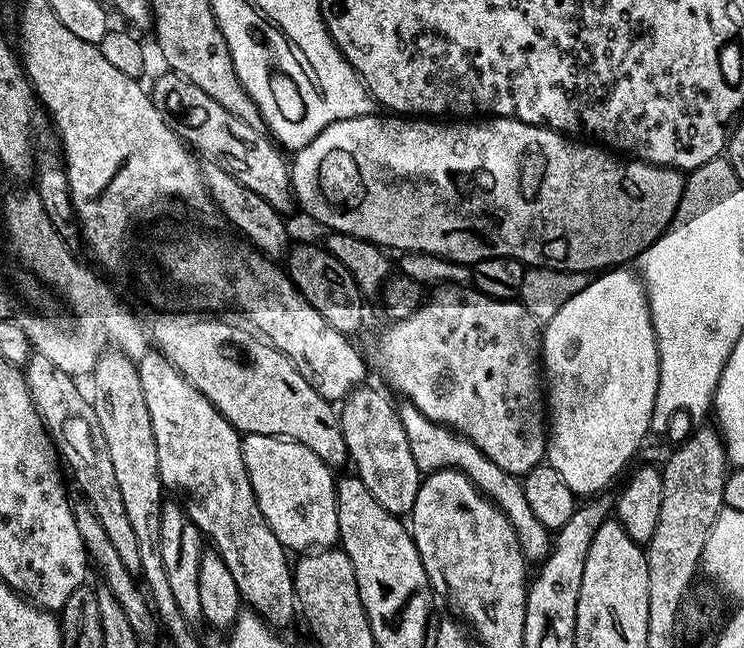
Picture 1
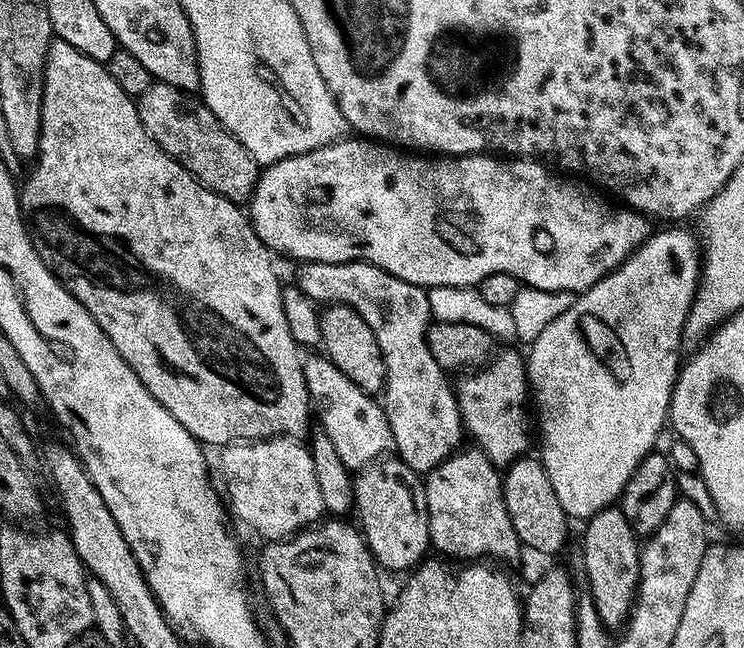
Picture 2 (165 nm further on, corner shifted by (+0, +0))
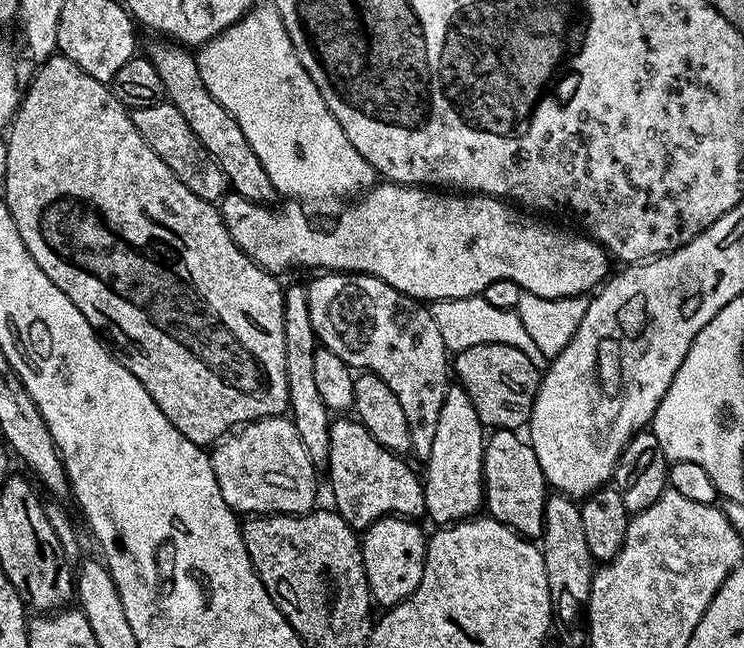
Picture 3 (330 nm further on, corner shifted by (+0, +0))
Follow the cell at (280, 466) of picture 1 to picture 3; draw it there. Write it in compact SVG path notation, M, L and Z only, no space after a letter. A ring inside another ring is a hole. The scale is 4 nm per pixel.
M267 416L265 420L253 420L251 424L237 427L211 449L210 455L218 490L222 490L222 498L237 514L299 514L317 507L318 468L310 462L310 454L306 454L306 446L302 446L302 438L298 438L298 430L291 419Z

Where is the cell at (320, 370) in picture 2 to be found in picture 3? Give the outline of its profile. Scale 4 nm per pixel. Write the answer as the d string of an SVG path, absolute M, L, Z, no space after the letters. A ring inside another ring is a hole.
M336 418L330 426L330 454L326 471L332 483L332 500L335 511L339 512L351 528L365 530L383 516L420 518L425 515L424 485L421 477L407 464L403 455L391 452L374 439L370 430L362 426L355 418Z

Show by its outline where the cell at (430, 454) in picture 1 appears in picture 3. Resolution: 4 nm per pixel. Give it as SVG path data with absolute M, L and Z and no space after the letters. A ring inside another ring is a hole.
M326 272L317 276L320 277L314 279L311 283L308 282L306 287L308 289L307 301L310 305L310 322L314 326L319 343L323 347L329 348L334 354L338 354L338 358L342 358L342 362L346 362L349 368L372 372L378 378L382 378L382 382L386 382L386 386L390 386L390 390L394 390L394 394L398 397L398 403L402 405L402 410L406 413L406 422L410 422L410 438L412 439L411 455L413 457L417 456L420 462L427 461L430 449L434 446L434 433L438 427L438 414L442 414L446 390L450 386L450 352L444 346L444 341L439 334L438 325L435 318L432 317L431 311L421 301L413 300L410 296L402 295L376 276L368 276L364 273L337 272Z

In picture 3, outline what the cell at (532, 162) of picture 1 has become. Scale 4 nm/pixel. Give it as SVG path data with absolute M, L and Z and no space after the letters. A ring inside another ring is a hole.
M377 182L352 203L356 202L342 209L329 228L315 228L308 221L307 214L300 209L303 207L296 202L285 203L288 205L281 212L275 212L268 204L259 204L250 198L242 198L242 194L229 191L219 201L218 207L232 241L268 272L281 274L291 264L301 264L304 268L320 268L316 270L364 273L376 276L402 295L421 302L479 296L486 286L490 286L490 282L498 278L510 278L518 282L524 292L557 300L563 296L591 293L609 275L610 257L591 236L579 231L563 232L560 228L551 228L540 221L543 219L525 214L504 198L457 194L452 190L429 190L414 184Z

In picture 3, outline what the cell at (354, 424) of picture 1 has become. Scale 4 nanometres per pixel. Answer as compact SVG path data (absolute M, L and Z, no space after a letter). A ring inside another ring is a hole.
M383 516L363 531L361 552L373 601L382 608L400 604L417 589L427 552L426 532L409 517Z

